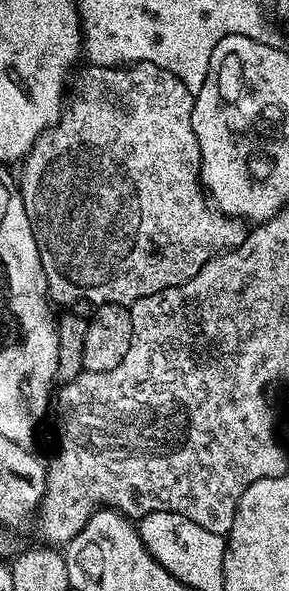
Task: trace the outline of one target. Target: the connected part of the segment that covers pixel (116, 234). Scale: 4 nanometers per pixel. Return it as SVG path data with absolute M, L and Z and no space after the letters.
M132 64L117 68L95 68L86 66L82 77L78 80L78 89L74 97L69 97L63 114L55 124L50 125L40 134L40 138L32 146L32 150L21 161L22 180L20 176L20 191L24 198L26 213L36 238L36 246L40 250L40 258L46 275L46 290L55 305L73 306L76 302L87 300L94 305L124 304L132 305L140 298L150 297L172 286L184 282L203 269L208 261L223 252L240 246L248 235L248 228L241 220L223 216L200 187L202 159L200 158L200 142L196 142L196 134L192 130L192 110L194 109L195 93L180 82L167 70L155 64Z

